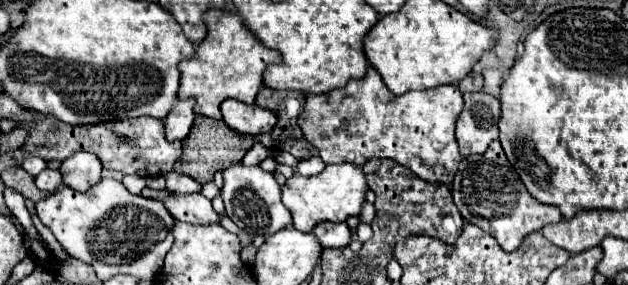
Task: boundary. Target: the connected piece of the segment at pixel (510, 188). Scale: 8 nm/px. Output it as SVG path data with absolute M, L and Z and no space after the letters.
M493 141L493 145L489 145L483 155L469 155L461 161L459 171L451 183L451 195L461 217L493 235L503 251L515 251L525 235L563 219L557 207L543 205L529 195L515 169L509 165L499 141Z

